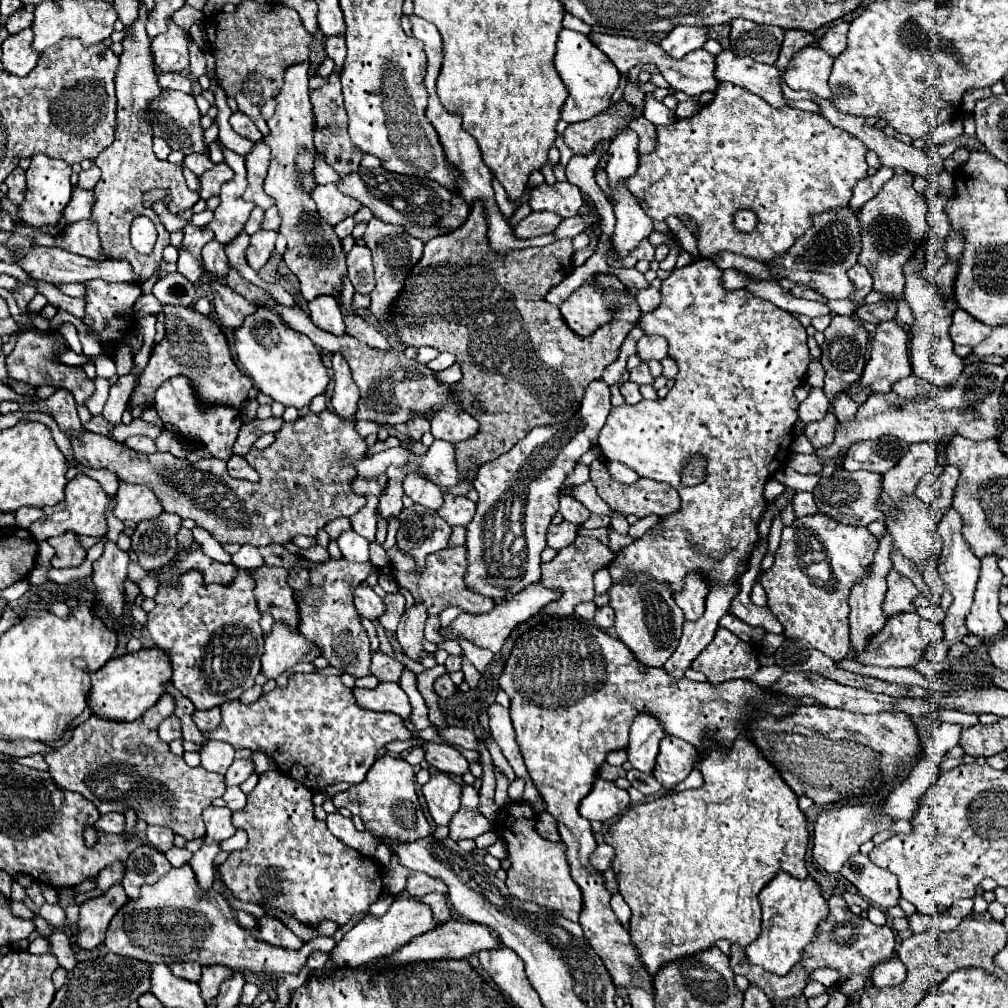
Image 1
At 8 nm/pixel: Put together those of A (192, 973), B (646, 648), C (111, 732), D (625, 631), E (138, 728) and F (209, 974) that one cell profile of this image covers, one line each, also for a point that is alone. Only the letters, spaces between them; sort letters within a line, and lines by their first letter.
A
B D
C E
F

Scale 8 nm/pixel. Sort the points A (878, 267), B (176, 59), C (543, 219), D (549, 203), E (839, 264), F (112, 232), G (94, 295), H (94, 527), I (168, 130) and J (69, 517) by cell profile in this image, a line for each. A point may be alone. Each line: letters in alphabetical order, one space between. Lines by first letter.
A
B
C
D
E
F
G
H J
I

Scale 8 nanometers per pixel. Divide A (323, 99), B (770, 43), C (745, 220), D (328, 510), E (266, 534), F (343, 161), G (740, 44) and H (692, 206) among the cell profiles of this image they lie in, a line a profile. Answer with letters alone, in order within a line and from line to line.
A F
B G
C
D E
H

